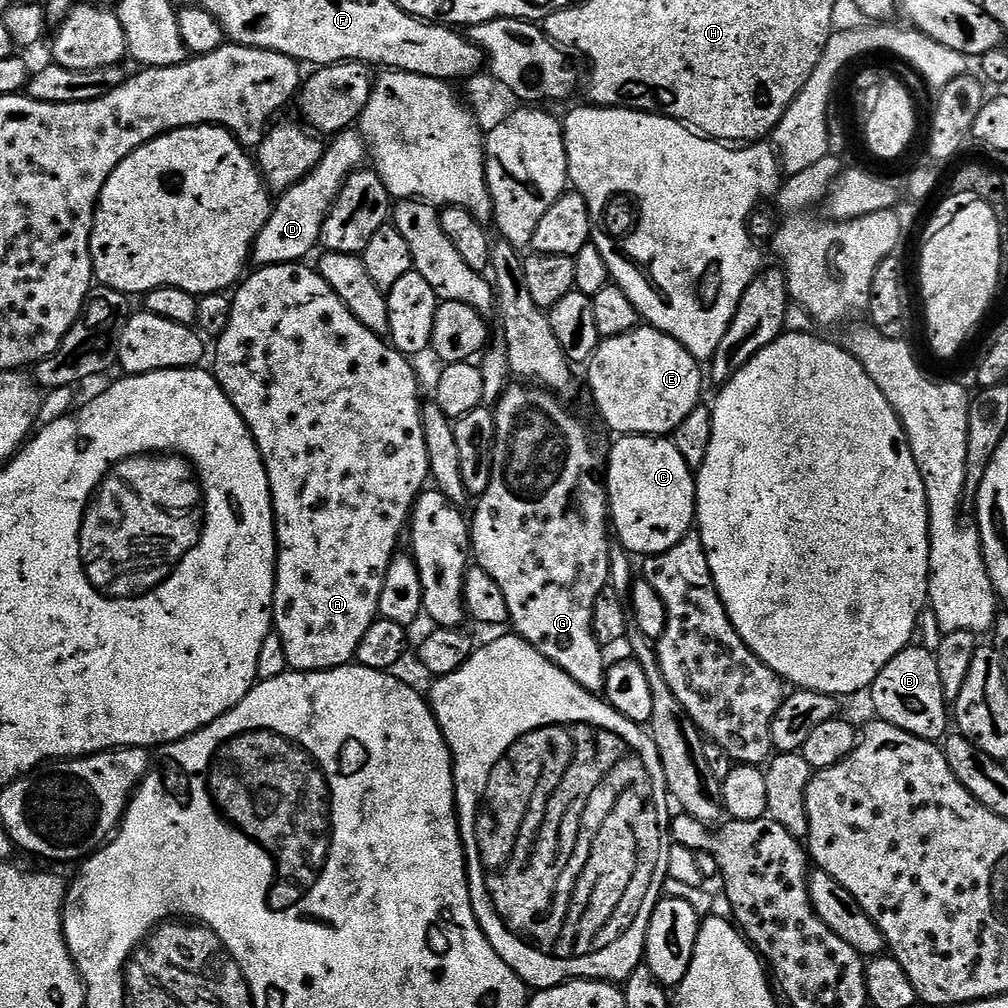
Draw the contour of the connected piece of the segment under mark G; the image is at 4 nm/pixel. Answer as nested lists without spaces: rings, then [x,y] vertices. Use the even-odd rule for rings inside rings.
[[[520,386],[524,388],[512,388],[500,400],[500,405],[495,405],[494,415],[496,417],[496,435],[492,450],[492,474],[490,476],[490,486],[475,501],[476,513],[470,516],[470,552],[475,563],[498,586],[502,586],[502,594],[506,594],[506,606],[508,607],[508,618],[515,635],[521,636],[530,646],[537,648],[542,655],[550,662],[554,662],[578,686],[582,686],[588,692],[597,694],[604,690],[604,673],[606,671],[606,659],[604,660],[605,649],[592,637],[592,619],[594,618],[594,602],[598,594],[602,594],[604,588],[609,587],[608,571],[610,570],[610,513],[608,510],[608,490],[603,479],[596,480],[596,471],[601,471],[602,456],[592,449],[592,436],[588,433],[588,428],[576,416],[568,413],[568,408],[563,404],[563,399],[557,398],[553,393],[535,386]]]

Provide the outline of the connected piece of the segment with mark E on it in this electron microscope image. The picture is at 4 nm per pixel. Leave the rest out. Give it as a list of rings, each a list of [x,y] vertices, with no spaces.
[[[641,326],[609,340],[601,339],[586,365],[592,400],[601,418],[616,434],[661,438],[675,432],[690,410],[701,407],[700,391],[704,388],[704,380],[706,384],[706,376],[700,373],[700,368],[701,361],[695,360],[677,340],[651,326]]]

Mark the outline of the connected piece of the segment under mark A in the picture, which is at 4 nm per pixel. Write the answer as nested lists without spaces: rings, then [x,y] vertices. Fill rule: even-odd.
[[[297,262],[295,264],[271,264],[265,268],[257,267],[255,269],[256,273],[252,277],[249,275],[235,289],[234,295],[232,296],[230,326],[226,326],[226,334],[222,334],[215,341],[216,368],[214,367],[214,375],[216,381],[220,384],[220,389],[226,394],[226,398],[230,398],[234,410],[238,410],[238,414],[246,422],[246,426],[258,446],[260,457],[264,460],[264,469],[268,475],[268,485],[272,491],[272,511],[276,517],[276,589],[274,590],[274,598],[272,599],[272,619],[274,621],[275,635],[280,636],[282,638],[282,646],[286,646],[286,658],[288,659],[289,669],[297,672],[323,672],[326,668],[341,668],[343,664],[353,663],[356,651],[366,634],[366,630],[372,625],[373,620],[377,619],[380,610],[382,586],[386,582],[386,574],[390,570],[390,562],[398,555],[396,543],[400,540],[400,531],[403,528],[405,531],[412,514],[412,506],[416,503],[417,496],[425,491],[426,485],[430,480],[430,473],[428,470],[428,455],[426,454],[426,434],[422,430],[420,380],[416,377],[415,370],[412,369],[413,361],[392,347],[391,343],[385,337],[378,336],[375,332],[366,330],[366,326],[362,326],[362,322],[358,322],[358,318],[354,318],[354,314],[350,314],[350,310],[337,298],[334,290],[330,290],[328,283],[320,277],[319,271],[315,267],[307,268],[306,265],[307,263]]]

